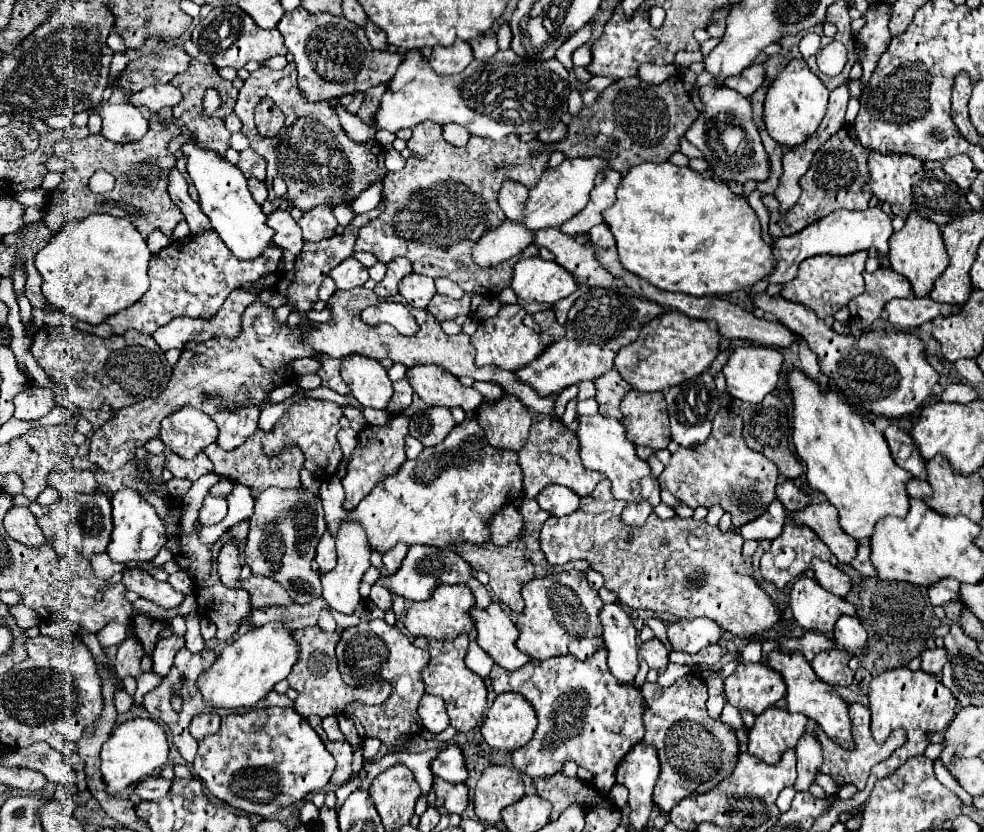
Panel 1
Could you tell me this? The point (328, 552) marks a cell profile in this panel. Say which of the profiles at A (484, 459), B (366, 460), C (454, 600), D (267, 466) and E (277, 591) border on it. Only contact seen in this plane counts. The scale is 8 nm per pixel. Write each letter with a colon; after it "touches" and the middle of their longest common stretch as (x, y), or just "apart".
A: touches (331, 534)
B: apart
C: apart
D: apart
E: apart

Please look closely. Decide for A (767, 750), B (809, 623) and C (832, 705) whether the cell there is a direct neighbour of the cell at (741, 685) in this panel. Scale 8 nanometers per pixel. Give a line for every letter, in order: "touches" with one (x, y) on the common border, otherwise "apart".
A: touches (764, 710)
B: apart
C: touches (780, 675)

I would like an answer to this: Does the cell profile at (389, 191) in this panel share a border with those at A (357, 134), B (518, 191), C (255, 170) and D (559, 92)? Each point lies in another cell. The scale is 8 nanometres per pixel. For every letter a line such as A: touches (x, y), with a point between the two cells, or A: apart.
A: apart
B: touches (499, 191)
C: apart
D: touches (494, 138)

